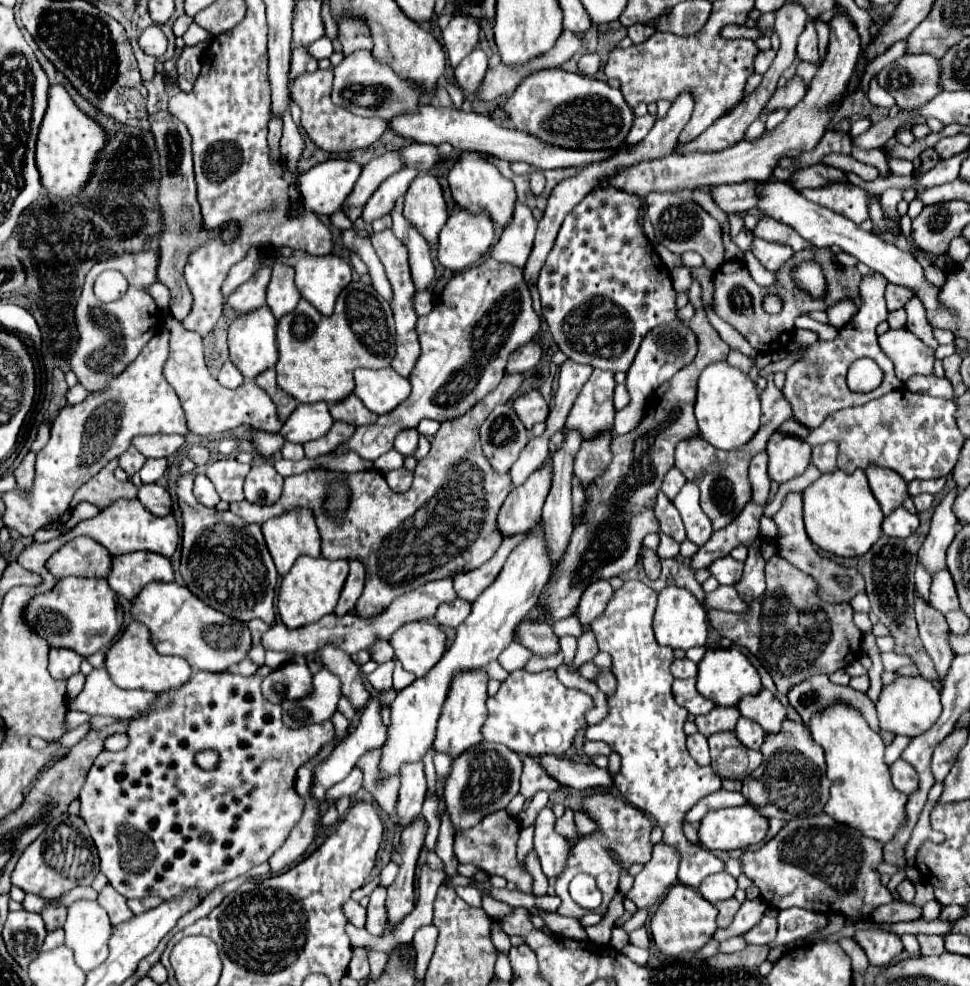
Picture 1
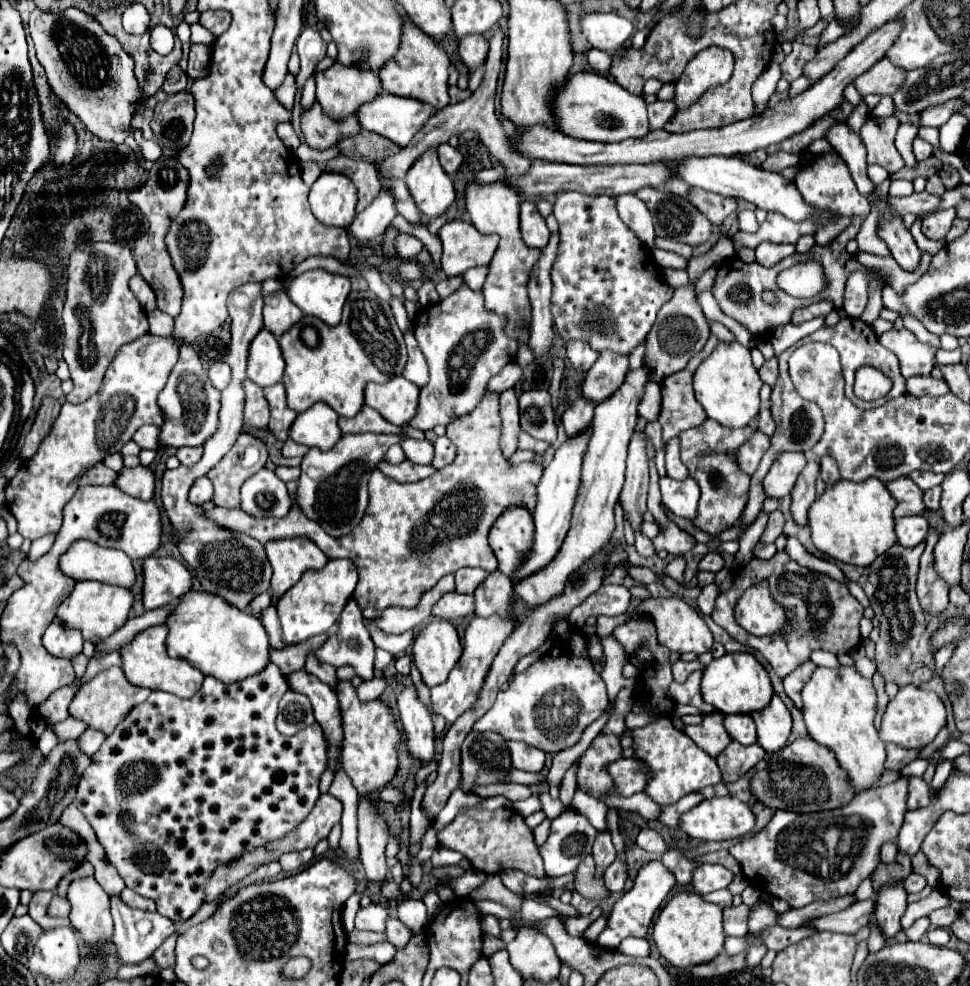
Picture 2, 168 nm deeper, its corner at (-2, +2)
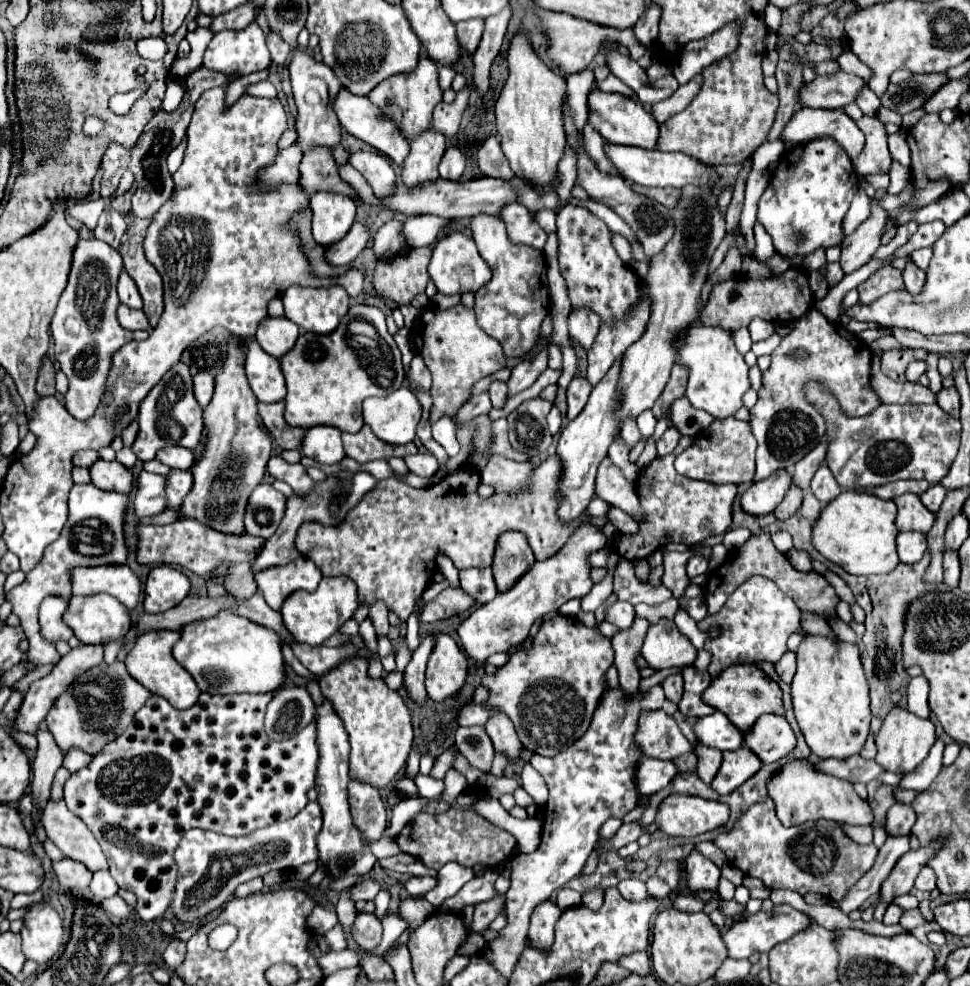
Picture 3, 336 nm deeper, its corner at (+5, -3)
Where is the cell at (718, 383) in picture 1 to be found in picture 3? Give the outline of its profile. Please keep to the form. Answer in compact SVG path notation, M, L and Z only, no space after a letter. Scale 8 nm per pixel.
M692 326L678 350L678 360L688 368L686 398L694 408L702 408L714 418L734 416L742 408L742 396L750 390L748 366L744 356L736 350L732 334L718 326Z

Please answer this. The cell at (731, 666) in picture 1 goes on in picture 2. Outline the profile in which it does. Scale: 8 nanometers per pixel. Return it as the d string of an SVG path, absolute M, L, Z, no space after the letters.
M737 651L737 653L725 653L723 657L713 659L705 667L701 679L701 693L703 699L721 713L751 713L763 709L769 703L773 687L763 665L751 653Z

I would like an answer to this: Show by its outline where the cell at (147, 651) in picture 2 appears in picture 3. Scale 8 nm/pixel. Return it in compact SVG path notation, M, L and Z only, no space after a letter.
M154 630L154 632L142 634L136 640L134 648L128 652L126 666L128 666L130 674L138 682L142 682L142 686L146 686L152 694L166 698L168 702L174 704L174 708L186 710L198 702L200 690L198 690L194 678L172 656L172 646L180 640L180 636L182 636L182 630Z

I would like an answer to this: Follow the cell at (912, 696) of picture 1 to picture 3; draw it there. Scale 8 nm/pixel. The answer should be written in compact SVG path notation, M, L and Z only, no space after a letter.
M896 706L890 710L886 720L882 722L880 732L876 734L876 746L878 746L876 762L888 772L898 772L906 776L926 758L926 754L930 752L930 746L934 744L934 738L936 738L936 730L930 720L918 718L912 712Z

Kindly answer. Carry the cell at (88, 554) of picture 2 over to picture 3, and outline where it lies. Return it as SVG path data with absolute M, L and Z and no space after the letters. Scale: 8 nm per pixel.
M96 566L74 570L74 596L94 596L102 592L118 598L128 610L134 610L140 602L140 580L128 566Z

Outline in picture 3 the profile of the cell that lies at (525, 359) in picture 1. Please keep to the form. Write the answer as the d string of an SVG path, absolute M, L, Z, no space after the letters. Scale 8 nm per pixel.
M488 392L480 394L480 396L474 396L470 402L466 402L458 410L456 422L458 422L458 426L466 424L466 422L470 422L470 420L474 420L474 418L478 418L482 414L488 414L490 410L492 410L492 404L490 404L490 398L488 398Z

